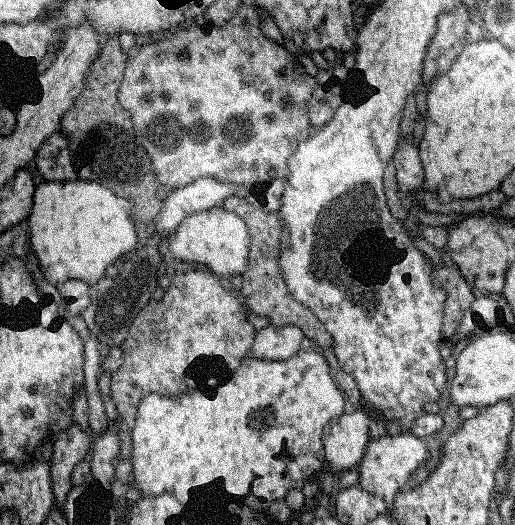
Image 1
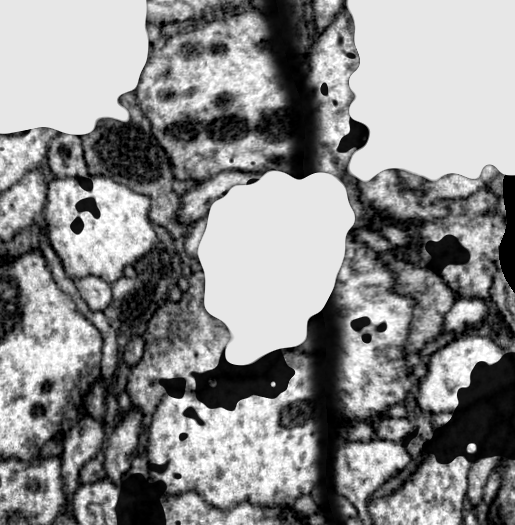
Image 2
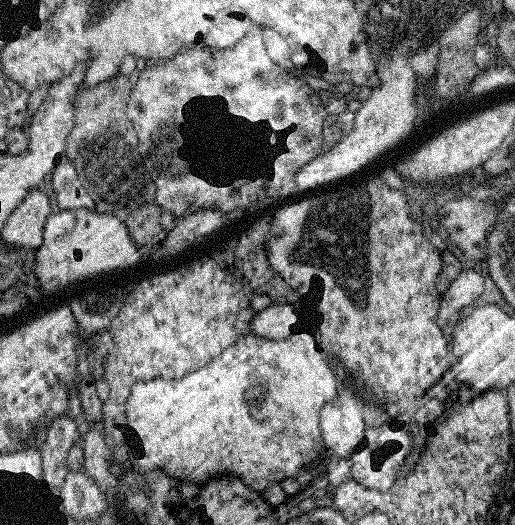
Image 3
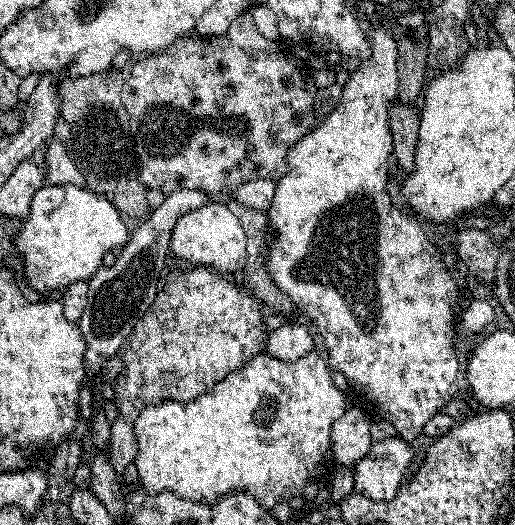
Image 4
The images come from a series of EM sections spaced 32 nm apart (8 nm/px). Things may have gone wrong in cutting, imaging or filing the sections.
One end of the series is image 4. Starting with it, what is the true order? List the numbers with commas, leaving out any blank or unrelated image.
4, 3, 1, 2

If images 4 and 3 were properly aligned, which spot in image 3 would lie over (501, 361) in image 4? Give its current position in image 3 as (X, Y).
(492, 339)

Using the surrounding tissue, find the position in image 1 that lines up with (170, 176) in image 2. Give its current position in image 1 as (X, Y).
(156, 178)

